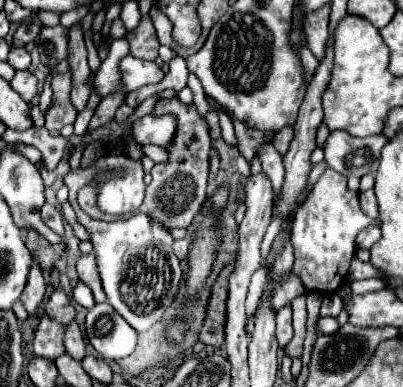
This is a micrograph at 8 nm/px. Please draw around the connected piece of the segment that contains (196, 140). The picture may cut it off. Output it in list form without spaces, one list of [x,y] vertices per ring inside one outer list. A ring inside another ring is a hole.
[[[179,98],[173,100],[161,100],[155,104],[153,116],[165,116],[173,114],[177,120],[177,132],[171,140],[171,144],[165,148],[169,158],[167,162],[155,164],[151,170],[151,184],[147,186],[145,200],[137,214],[147,214],[149,218],[157,220],[165,230],[173,228],[189,228],[189,224],[195,220],[195,216],[201,210],[201,204],[207,198],[207,176],[209,176],[209,154],[211,154],[211,138],[207,130],[207,122],[197,114],[195,106],[185,106],[179,102]]]

